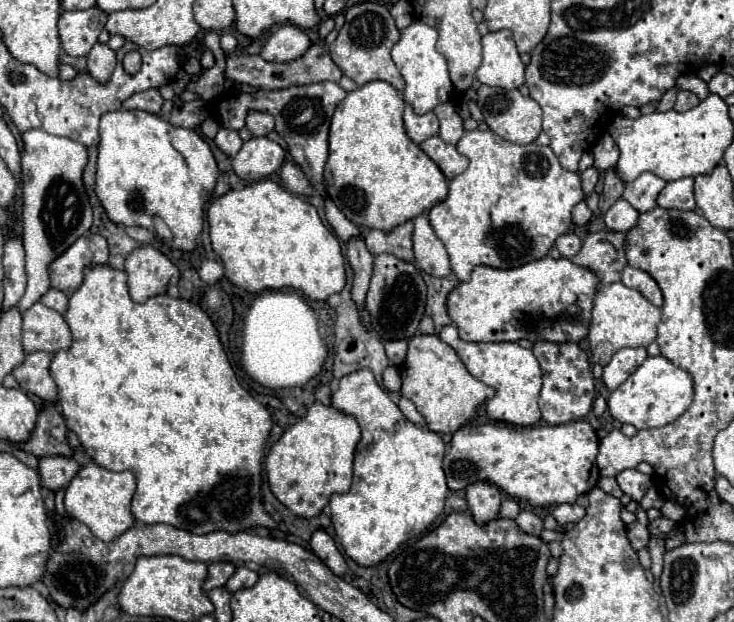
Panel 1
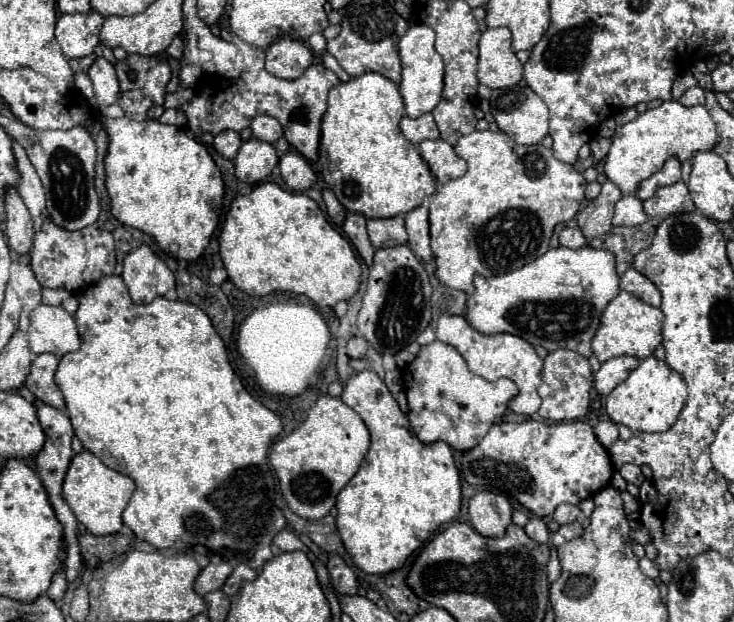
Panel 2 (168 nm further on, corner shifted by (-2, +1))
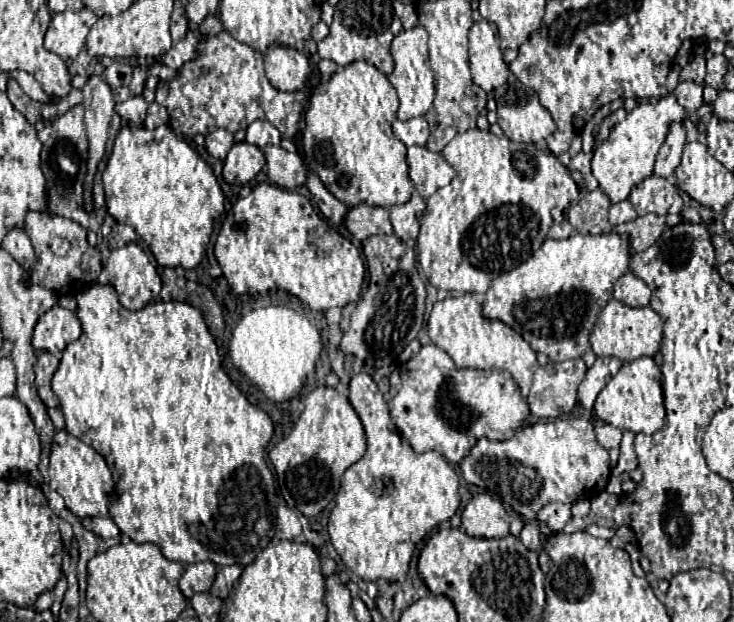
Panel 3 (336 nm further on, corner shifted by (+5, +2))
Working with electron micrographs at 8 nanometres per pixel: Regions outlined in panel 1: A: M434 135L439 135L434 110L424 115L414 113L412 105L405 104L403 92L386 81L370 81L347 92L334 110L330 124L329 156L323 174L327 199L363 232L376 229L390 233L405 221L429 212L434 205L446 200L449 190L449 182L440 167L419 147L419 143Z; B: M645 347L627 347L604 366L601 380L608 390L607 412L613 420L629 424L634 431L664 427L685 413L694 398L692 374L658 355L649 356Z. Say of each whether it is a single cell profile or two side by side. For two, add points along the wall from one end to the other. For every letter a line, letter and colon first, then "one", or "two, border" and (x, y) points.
A: two, border (405, 104), (402, 113), (405, 132), (418, 144)
B: two, border (648, 355), (619, 385), (608, 393)

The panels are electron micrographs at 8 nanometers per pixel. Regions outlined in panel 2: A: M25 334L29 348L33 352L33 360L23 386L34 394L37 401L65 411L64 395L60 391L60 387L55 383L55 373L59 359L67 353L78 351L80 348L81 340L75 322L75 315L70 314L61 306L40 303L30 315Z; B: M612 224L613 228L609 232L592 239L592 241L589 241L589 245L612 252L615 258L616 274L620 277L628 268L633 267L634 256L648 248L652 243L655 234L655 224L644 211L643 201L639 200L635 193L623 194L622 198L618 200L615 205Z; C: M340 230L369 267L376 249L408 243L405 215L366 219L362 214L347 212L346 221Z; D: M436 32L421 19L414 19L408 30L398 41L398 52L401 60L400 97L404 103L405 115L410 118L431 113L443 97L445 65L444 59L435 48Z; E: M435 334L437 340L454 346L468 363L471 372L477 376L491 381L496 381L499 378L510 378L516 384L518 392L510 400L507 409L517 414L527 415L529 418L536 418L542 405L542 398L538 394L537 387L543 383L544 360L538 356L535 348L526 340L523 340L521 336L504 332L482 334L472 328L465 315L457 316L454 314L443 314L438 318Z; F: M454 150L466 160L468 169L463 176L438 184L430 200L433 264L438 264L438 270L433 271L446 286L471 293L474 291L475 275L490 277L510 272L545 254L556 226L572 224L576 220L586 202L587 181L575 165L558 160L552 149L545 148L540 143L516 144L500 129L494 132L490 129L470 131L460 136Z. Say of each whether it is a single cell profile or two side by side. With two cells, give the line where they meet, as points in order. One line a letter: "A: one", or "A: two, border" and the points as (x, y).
A: two, border (33, 355), (48, 351), (54, 353), (59, 358)
B: two, border (650, 220), (637, 225), (613, 226)
C: two, border (368, 219), (366, 231), (370, 242), (377, 248)
D: one
E: one
F: one

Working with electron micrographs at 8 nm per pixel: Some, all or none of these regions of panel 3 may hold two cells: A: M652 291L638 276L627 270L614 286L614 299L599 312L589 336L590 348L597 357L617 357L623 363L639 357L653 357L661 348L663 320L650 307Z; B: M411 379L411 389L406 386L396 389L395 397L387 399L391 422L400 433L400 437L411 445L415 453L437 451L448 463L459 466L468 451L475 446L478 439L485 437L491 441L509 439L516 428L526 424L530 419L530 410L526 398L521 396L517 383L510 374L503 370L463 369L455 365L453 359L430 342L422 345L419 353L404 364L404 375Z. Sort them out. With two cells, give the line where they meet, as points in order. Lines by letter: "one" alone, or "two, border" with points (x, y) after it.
A: two, border (614, 299), (617, 298), (629, 306), (649, 306)
B: one

